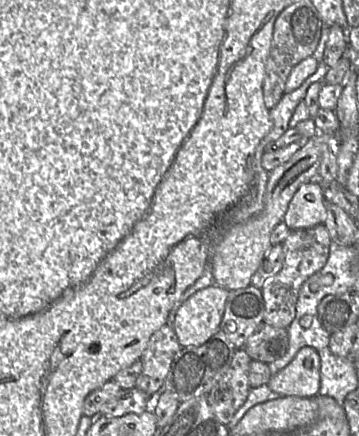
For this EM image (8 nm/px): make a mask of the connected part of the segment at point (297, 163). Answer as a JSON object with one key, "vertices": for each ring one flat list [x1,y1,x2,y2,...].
{"vertices":[[320,133,310,138,286,163,269,173,263,211,244,223,232,226,227,232,220,233,216,241,213,239,209,263,215,284,228,291,251,285,252,276,261,266,266,253,272,246,270,237,273,229,284,221,289,203,298,188,304,183,318,180,318,168,322,153,324,148,331,144,331,141,335,144,334,139]]}

